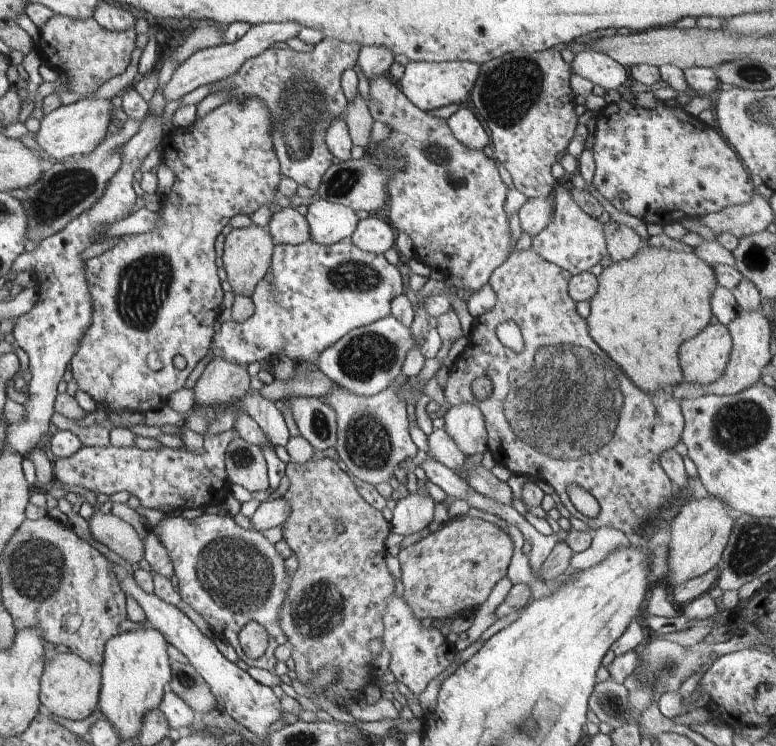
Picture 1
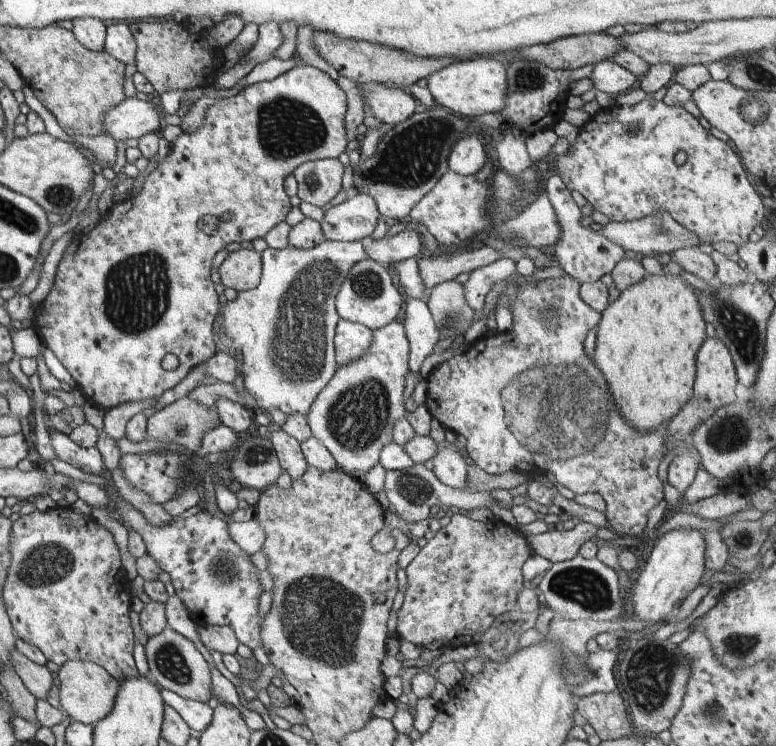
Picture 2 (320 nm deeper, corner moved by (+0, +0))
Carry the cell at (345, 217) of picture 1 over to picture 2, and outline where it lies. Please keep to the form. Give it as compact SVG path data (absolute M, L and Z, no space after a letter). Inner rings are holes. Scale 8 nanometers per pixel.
M354 193L353 198L346 199L324 213L321 229L328 241L361 241L374 232L380 216L377 202L369 194Z

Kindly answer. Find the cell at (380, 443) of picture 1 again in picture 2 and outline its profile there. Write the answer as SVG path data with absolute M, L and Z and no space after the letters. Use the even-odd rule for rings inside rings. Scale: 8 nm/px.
M392 321L373 330L373 337L360 358L339 365L328 384L320 391L307 421L312 434L333 454L337 468L349 473L352 470L369 470L379 463L382 448L393 441L392 429L397 420L404 418L404 392L409 366L409 342L402 323Z

